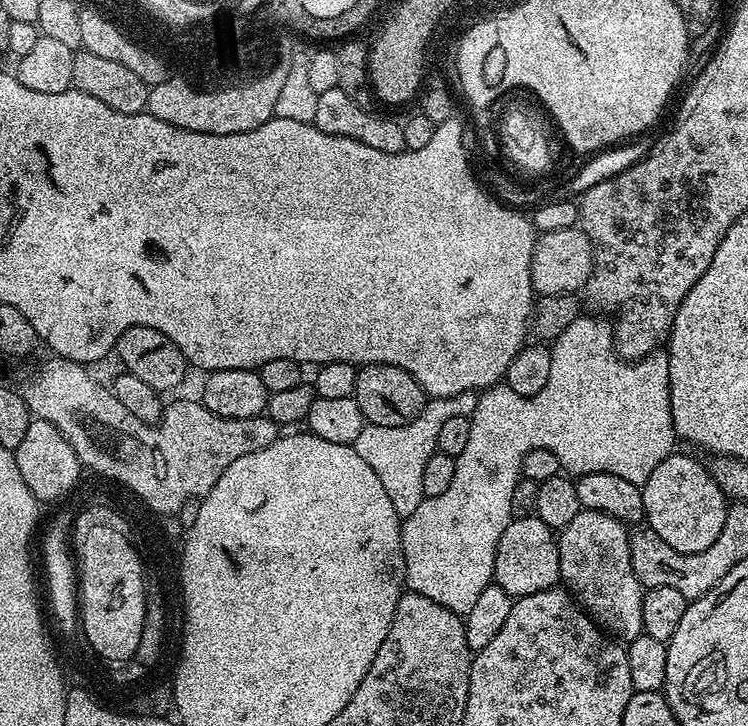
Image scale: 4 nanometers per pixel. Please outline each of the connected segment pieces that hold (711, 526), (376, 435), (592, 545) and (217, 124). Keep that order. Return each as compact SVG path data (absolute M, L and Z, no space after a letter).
M667 456L658 466L654 466L654 474L646 478L640 493L644 503L644 520L647 527L662 538L674 550L694 554L706 550L706 546L714 546L718 534L722 534L722 522L726 522L729 497L718 486L711 471L704 468L692 456Z
M472 391L451 395L450 398L431 397L425 401L421 414L410 423L403 426L374 426L365 423L362 433L355 439L355 452L374 470L374 474L381 479L394 510L400 517L409 516L425 499L422 490L422 475L426 462L437 451L436 442L443 423L449 418L467 416L477 408L479 395Z
M589 508L581 510L574 518L574 522L570 522L562 529L562 580L566 585L567 591L583 605L588 615L600 625L605 633L611 634L620 642L627 642L634 638L638 638L644 631L644 627L642 626L642 598L644 597L645 589L640 587L638 578L634 578L634 566L630 566L630 546L628 545L629 535L629 525L624 524L618 518L614 518L610 514L606 514L600 510L590 510Z
M254 78L254 86L239 88L225 87L225 94L216 96L197 95L184 86L172 86L166 79L154 84L148 90L147 112L154 118L162 118L162 122L170 122L170 126L178 126L182 130L194 130L202 134L242 134L262 126L276 115L274 98L248 98L250 92L258 92L260 79Z

